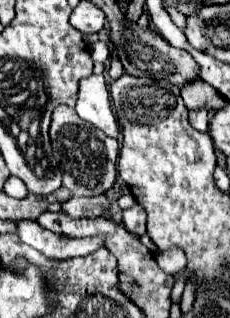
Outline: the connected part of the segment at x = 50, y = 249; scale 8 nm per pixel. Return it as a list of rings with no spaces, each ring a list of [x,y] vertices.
[[[16,220],[16,230],[22,242],[26,242],[28,246],[36,248],[38,252],[52,260],[88,256],[96,252],[96,248],[104,248],[104,240],[100,240],[100,236],[68,238],[64,234],[54,234],[42,228],[36,220]]]

